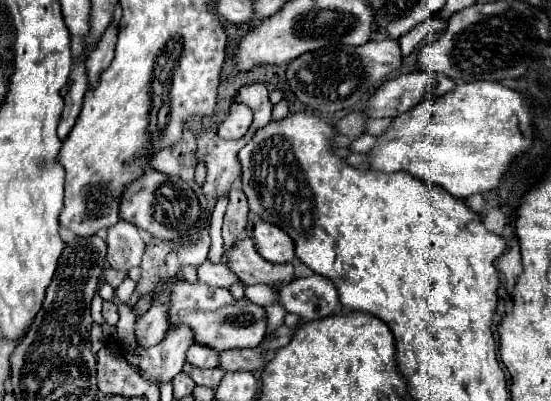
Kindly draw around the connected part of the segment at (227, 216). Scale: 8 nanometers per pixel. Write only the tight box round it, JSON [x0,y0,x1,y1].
[222,181,246,251]

